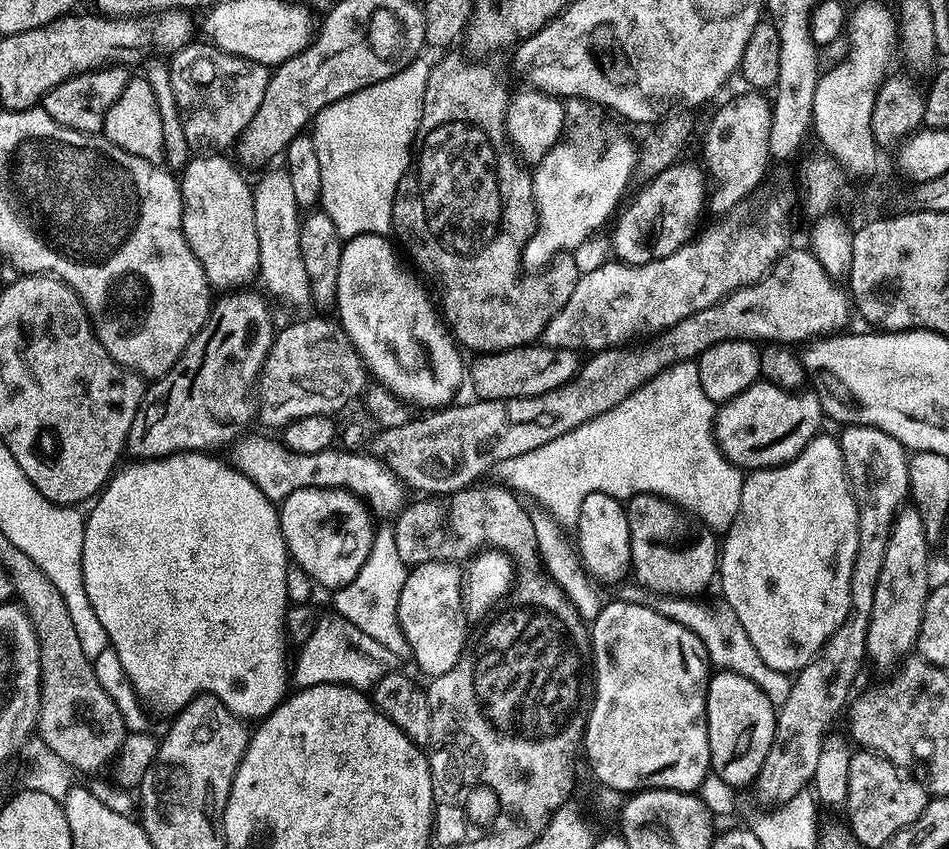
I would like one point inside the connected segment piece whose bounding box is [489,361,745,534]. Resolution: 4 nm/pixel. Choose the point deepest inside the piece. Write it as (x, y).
(661, 440)

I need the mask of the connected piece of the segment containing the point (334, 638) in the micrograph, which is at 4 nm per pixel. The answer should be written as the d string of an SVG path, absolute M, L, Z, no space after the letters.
M335 614L329 616L323 615L318 626L314 630L314 634L310 636L304 645L299 649L299 656L294 660L292 668L292 678L297 687L313 688L315 685L322 684L347 684L349 687L368 690L375 687L376 683L390 672L397 671L400 661L397 656L386 646L379 645L374 638L359 630L352 622Z

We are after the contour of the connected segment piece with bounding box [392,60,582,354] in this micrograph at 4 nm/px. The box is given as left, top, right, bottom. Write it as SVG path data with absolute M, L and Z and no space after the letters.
M444 60L440 65L437 63L435 67L433 67L430 78L426 82L426 94L424 95L424 116L422 119L420 119L421 129L414 141L414 155L410 161L410 167L406 173L406 178L398 182L398 190L394 194L394 202L392 203L392 232L395 233L395 235L400 235L400 240L405 244L406 247L408 247L408 252L410 255L412 255L413 262L416 263L417 266L420 267L426 275L433 276L433 278L436 279L442 287L444 287L444 308L442 304L443 319L446 321L457 345L459 345L459 347L464 350L467 350L467 348L469 348L469 350L472 351L472 354L502 352L506 351L508 348L518 348L524 345L531 345L533 342L539 341L544 335L546 326L554 318L554 314L558 314L562 310L562 306L566 306L566 302L570 302L570 294L574 294L574 286L578 281L580 281L580 277L582 275L581 265L576 264L572 252L557 252L551 257L550 263L552 263L552 265L550 265L549 268L545 270L545 272L540 272L537 274L537 276L520 277L520 259L522 259L524 256L524 248L526 252L526 249L529 247L530 241L534 236L534 229L536 227L536 199L534 198L534 194L532 193L532 177L529 174L529 171L517 160L517 157L514 155L513 149L506 143L506 133L504 131L504 115L506 114L506 110L508 109L509 99L509 89L506 90L502 85L500 85L499 78L496 77L490 69L483 68L483 66L480 64L463 64L463 62L460 60Z

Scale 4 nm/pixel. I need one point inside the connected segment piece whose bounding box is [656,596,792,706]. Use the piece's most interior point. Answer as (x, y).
(728, 647)

